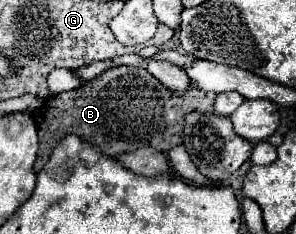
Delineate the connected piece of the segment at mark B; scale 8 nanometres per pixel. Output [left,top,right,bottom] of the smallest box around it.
[32,66,214,170]

